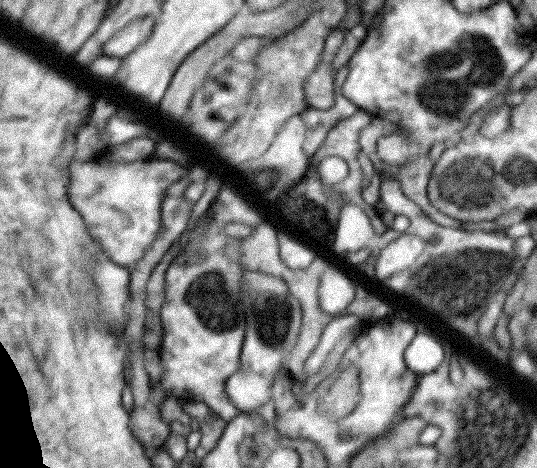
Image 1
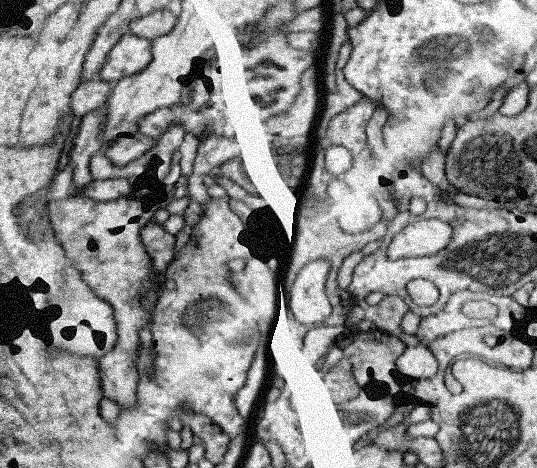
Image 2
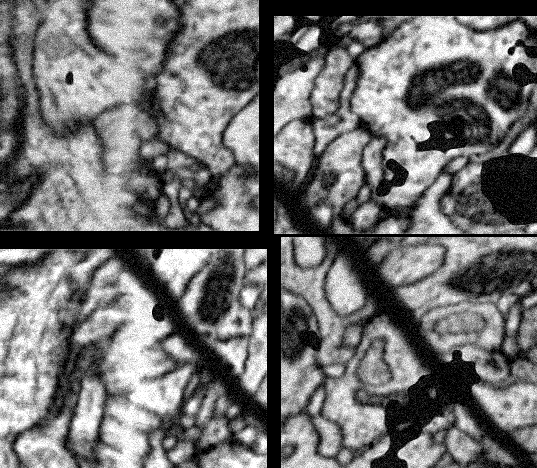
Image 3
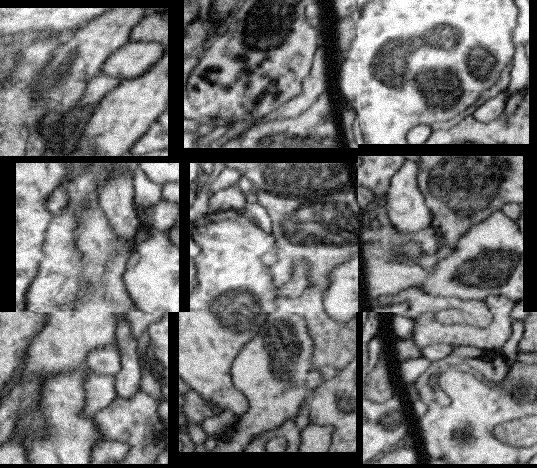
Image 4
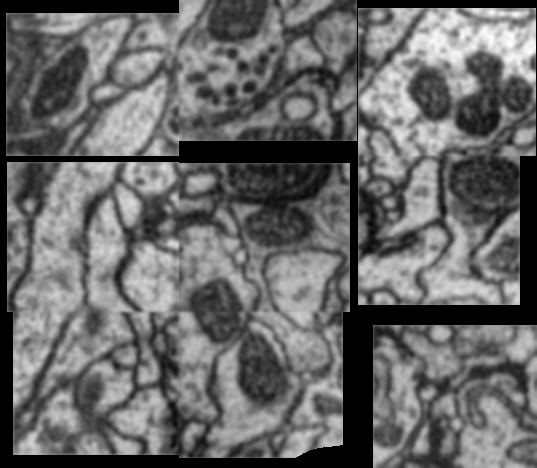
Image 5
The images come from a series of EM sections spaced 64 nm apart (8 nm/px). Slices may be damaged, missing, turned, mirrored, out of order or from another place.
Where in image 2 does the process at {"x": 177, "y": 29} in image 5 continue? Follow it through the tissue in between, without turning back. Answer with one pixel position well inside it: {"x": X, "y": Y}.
{"x": 162, "y": 22}

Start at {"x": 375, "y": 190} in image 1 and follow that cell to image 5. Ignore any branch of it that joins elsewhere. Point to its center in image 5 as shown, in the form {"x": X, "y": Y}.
{"x": 379, "y": 188}

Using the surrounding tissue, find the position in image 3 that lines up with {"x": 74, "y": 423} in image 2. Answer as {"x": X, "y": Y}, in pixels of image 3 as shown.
{"x": 83, "y": 179}

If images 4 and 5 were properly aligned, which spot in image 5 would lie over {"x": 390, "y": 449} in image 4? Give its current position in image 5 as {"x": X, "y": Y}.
{"x": 387, "y": 467}

